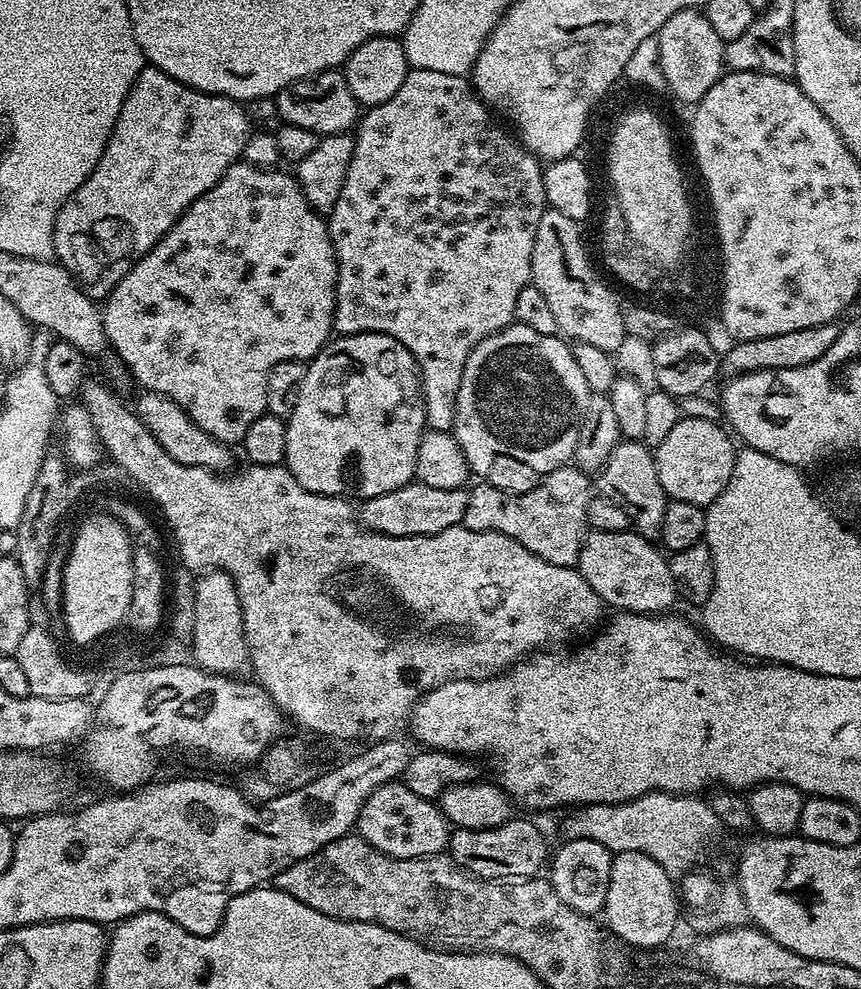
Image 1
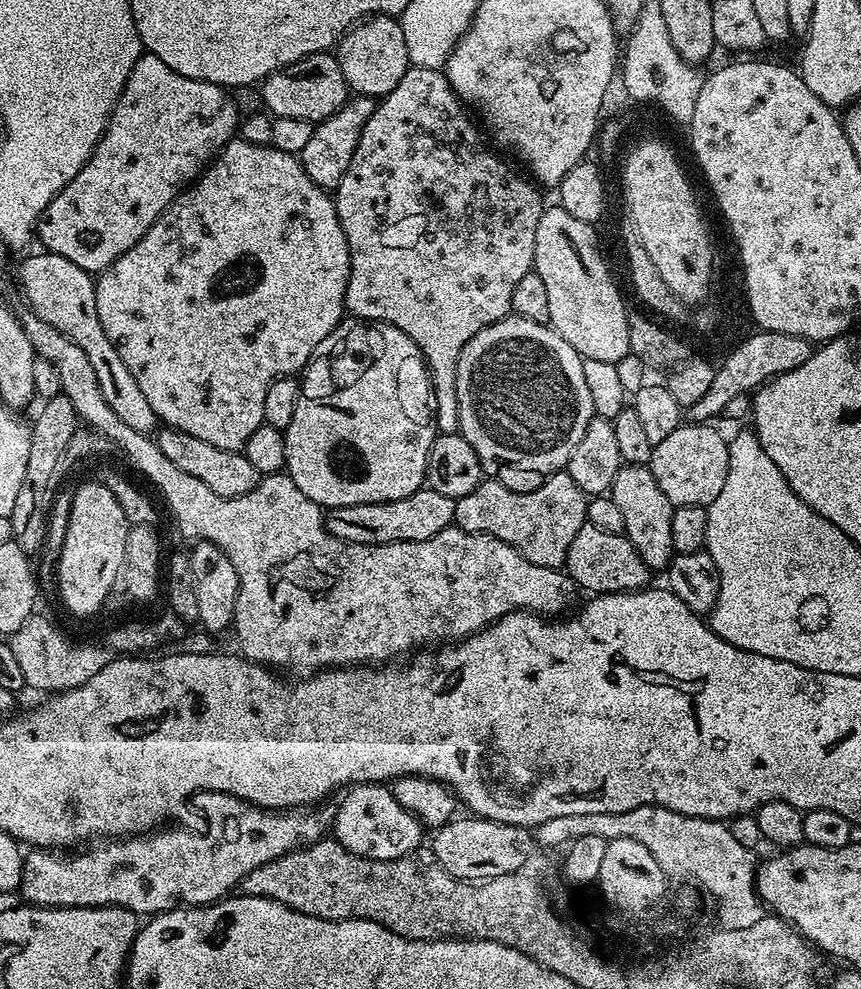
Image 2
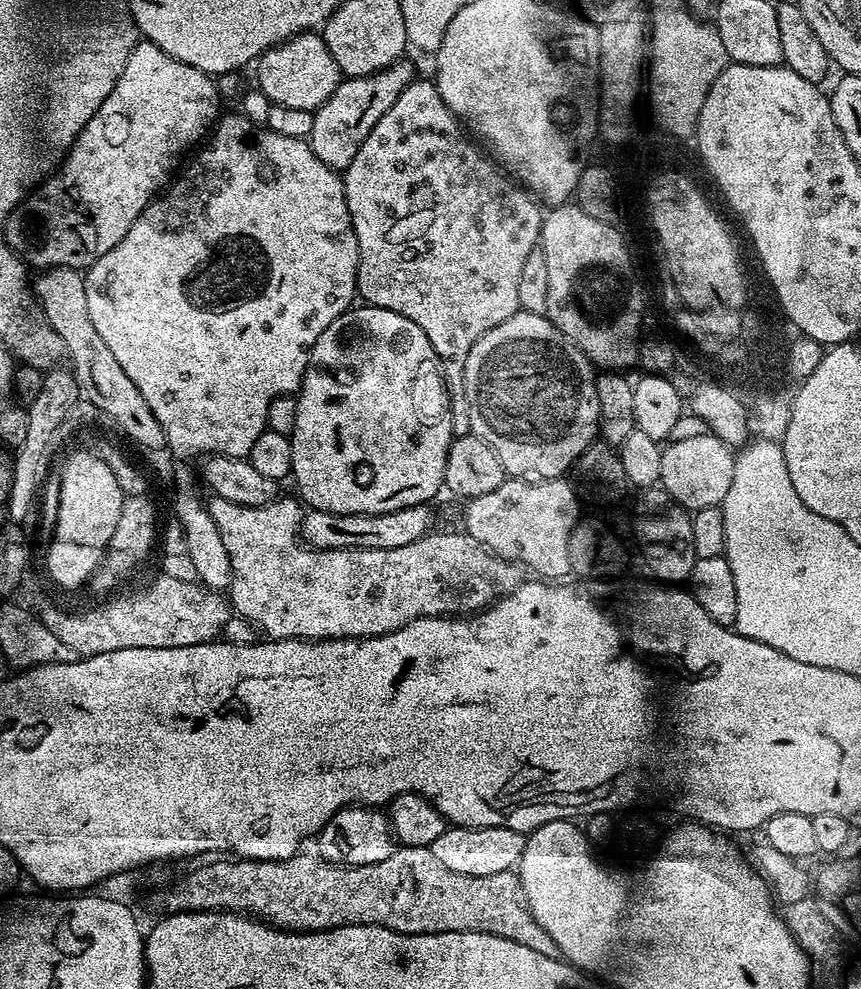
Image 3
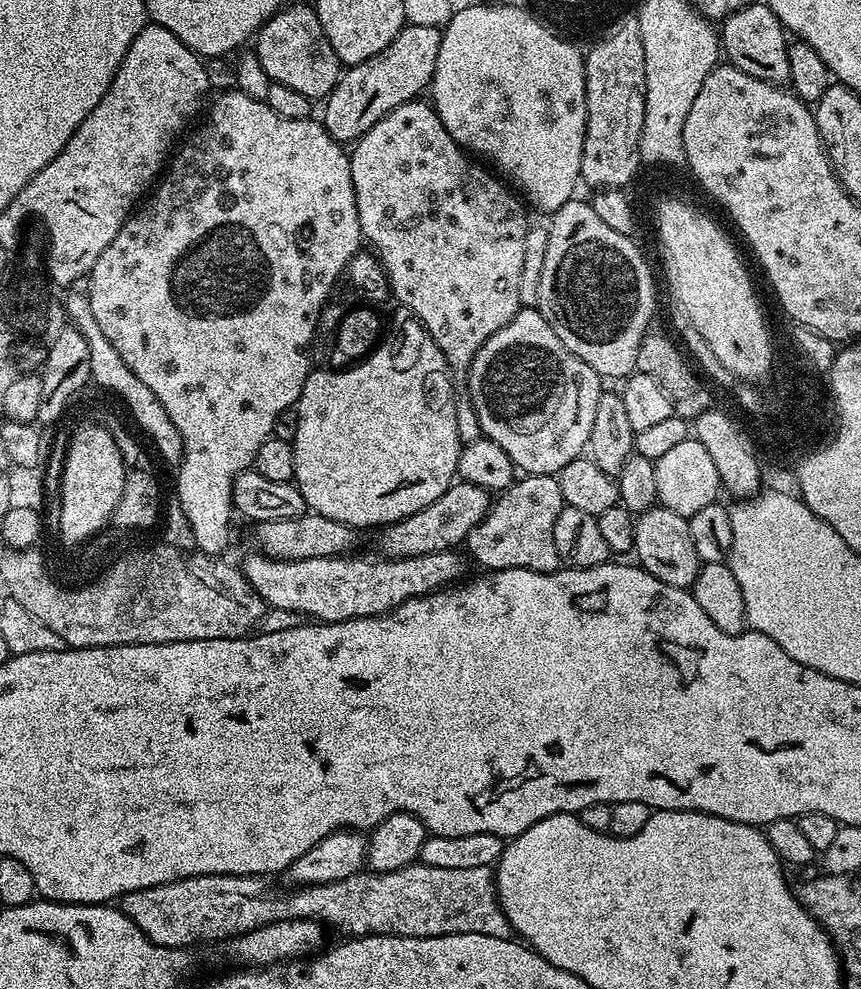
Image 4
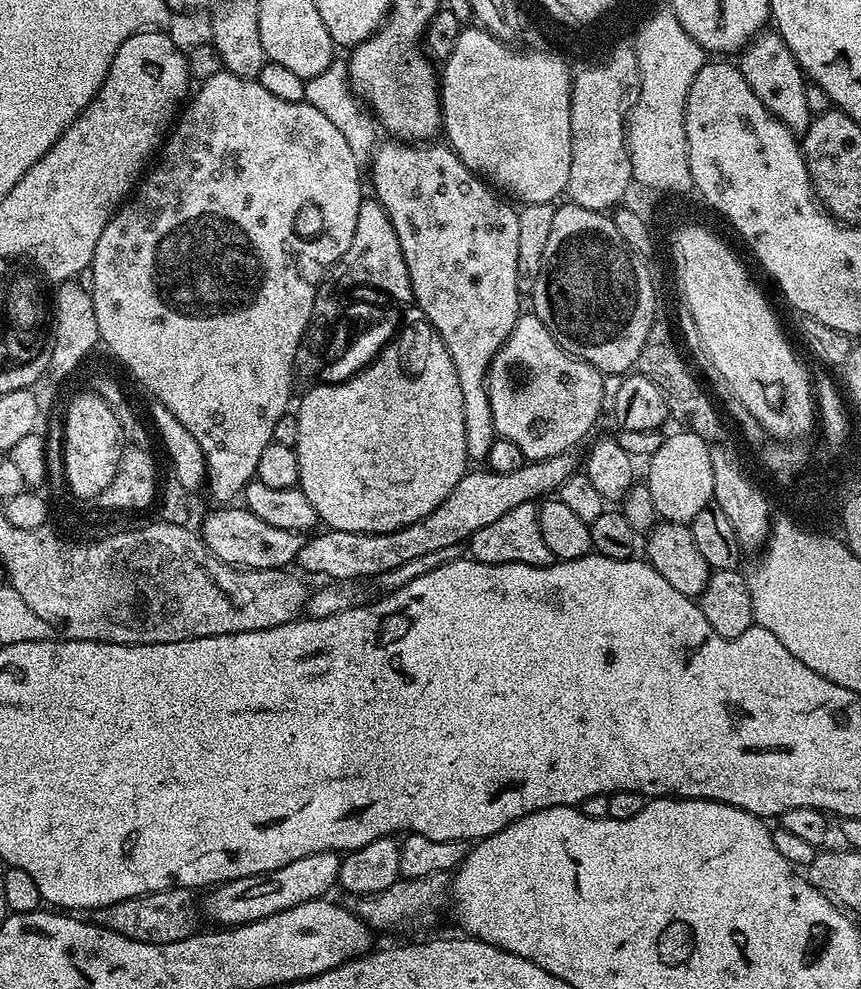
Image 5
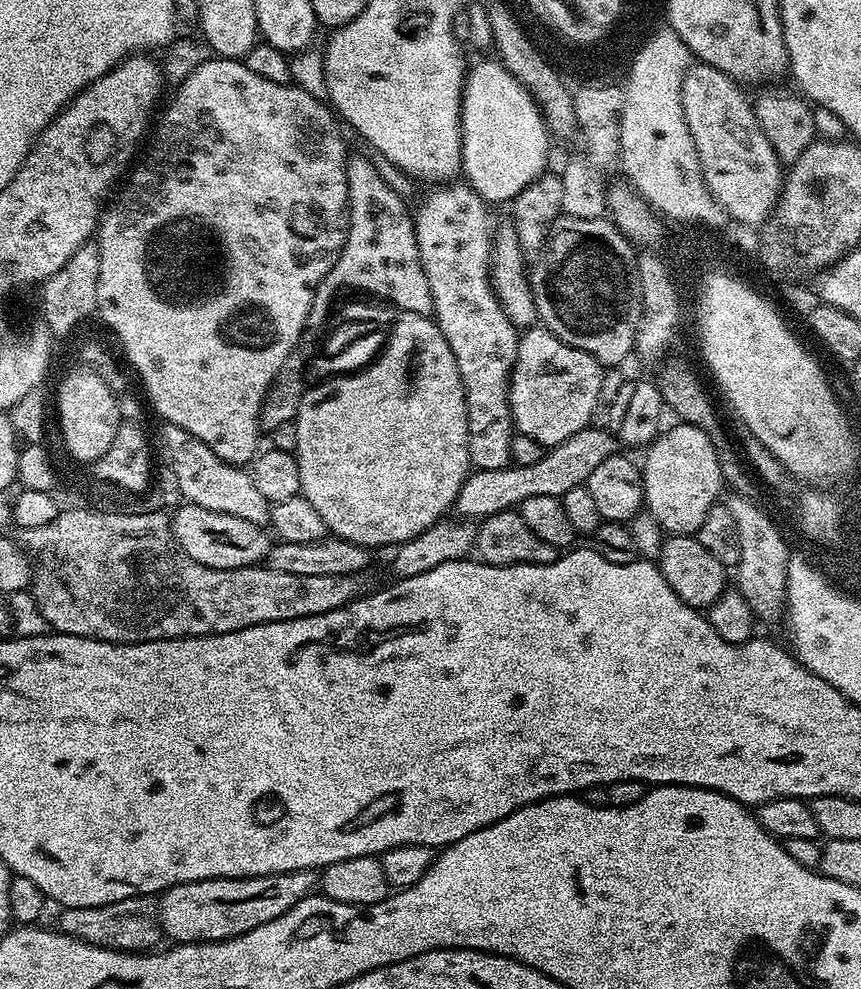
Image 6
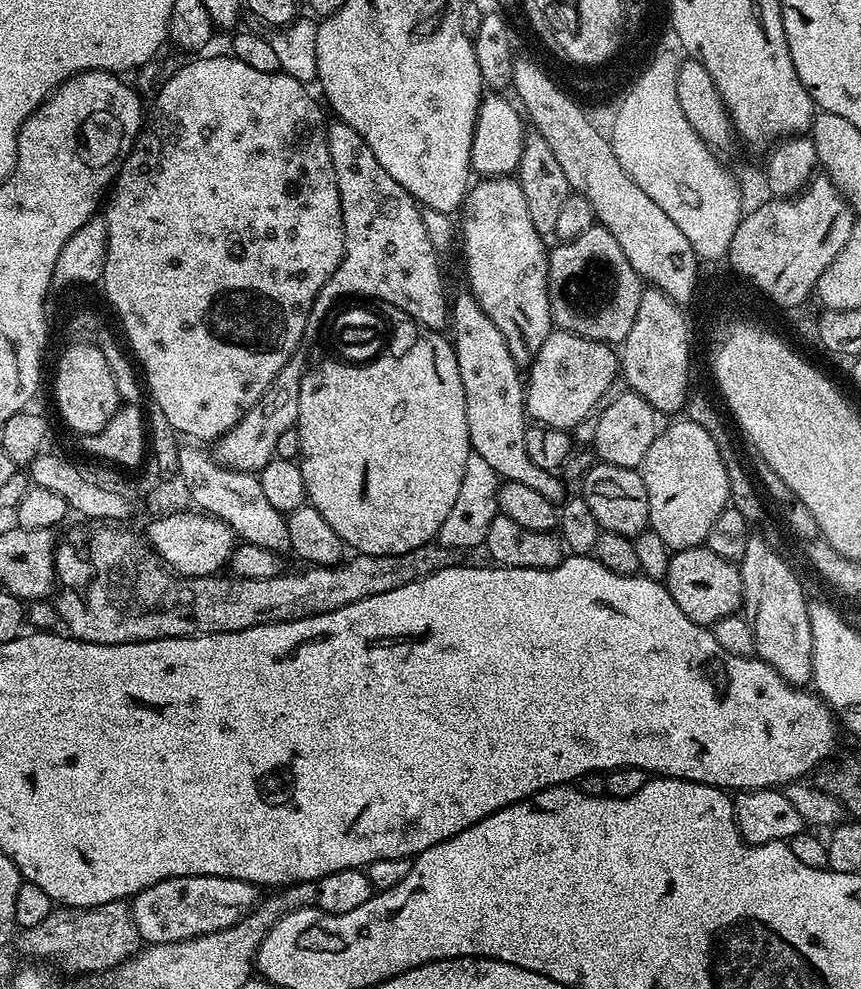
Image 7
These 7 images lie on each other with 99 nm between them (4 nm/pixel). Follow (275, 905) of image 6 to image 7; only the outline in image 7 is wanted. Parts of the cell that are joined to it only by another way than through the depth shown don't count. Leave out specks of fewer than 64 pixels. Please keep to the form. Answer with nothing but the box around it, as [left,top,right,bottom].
[130,876,261,945]

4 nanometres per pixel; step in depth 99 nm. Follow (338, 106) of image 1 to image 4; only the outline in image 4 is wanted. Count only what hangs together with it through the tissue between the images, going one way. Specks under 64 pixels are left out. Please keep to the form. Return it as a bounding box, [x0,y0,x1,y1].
[254,3,342,102]

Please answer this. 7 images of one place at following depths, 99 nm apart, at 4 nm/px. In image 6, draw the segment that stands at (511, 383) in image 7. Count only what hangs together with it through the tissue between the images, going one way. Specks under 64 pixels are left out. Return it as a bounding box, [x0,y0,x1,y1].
[414,182,521,470]

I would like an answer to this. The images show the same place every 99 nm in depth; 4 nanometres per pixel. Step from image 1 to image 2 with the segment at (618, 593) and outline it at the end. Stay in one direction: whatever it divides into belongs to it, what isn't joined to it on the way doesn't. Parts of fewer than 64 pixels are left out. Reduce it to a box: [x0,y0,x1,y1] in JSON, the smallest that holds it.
[564,522,650,594]

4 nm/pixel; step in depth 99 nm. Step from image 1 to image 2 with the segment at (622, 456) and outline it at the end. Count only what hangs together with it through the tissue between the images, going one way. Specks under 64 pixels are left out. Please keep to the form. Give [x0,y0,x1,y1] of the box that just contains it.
[610,464,674,570]

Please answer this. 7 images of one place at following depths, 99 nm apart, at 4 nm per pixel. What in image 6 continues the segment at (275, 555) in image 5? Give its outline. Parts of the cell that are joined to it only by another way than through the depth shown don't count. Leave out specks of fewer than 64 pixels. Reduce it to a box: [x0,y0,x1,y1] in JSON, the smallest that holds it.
[171,503,274,570]

